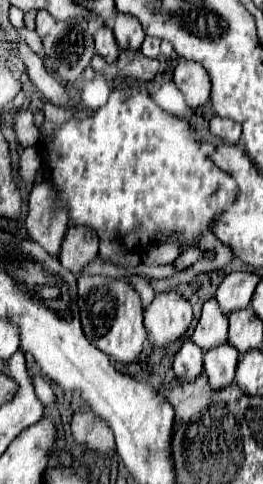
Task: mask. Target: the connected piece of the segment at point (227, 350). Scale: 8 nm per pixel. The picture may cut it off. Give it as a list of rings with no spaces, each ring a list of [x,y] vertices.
[[[228,343],[204,353],[204,373],[208,375],[210,387],[214,391],[220,391],[234,383],[236,367],[238,367],[238,351]]]

